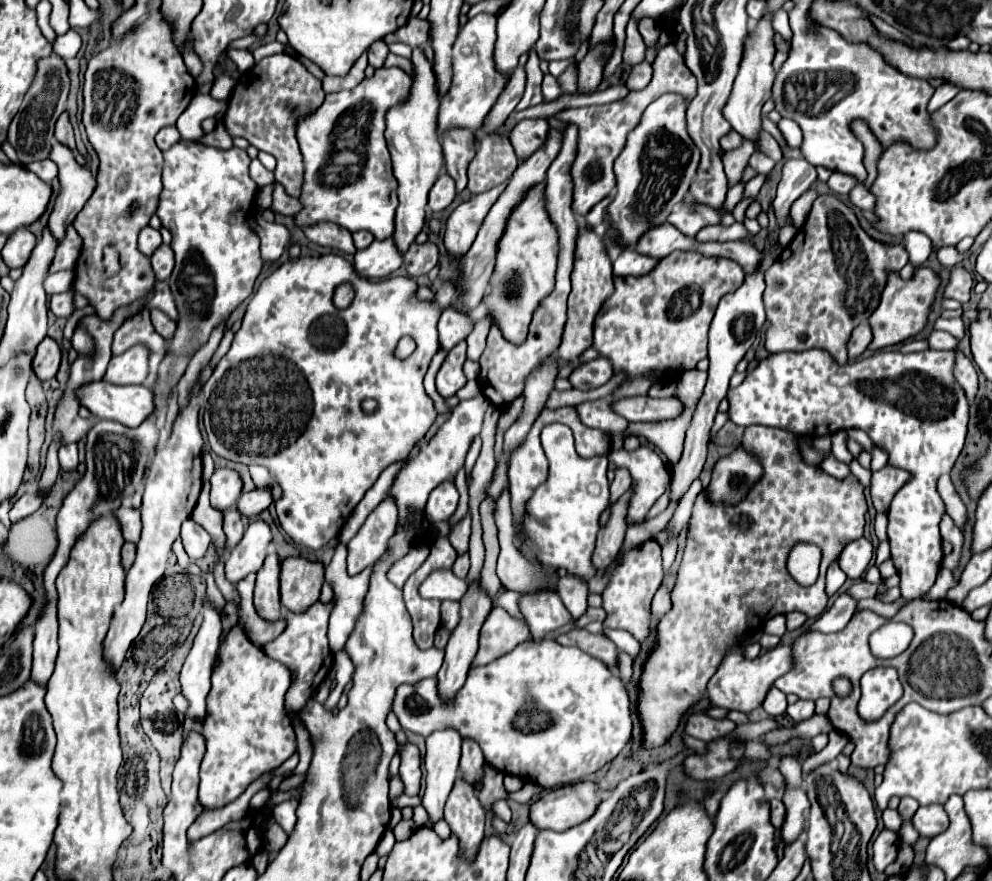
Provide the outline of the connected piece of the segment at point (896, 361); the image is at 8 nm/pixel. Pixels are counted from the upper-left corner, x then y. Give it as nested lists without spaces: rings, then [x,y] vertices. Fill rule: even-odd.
[[[808,349],[808,351],[802,351],[802,353],[774,353],[766,359],[762,359],[758,363],[758,367],[748,373],[748,377],[732,389],[732,393],[726,395],[730,407],[728,407],[728,419],[740,427],[748,427],[748,425],[768,425],[768,427],[780,427],[780,429],[786,429],[786,431],[792,431],[796,435],[808,435],[808,437],[816,437],[816,435],[830,435],[830,433],[836,433],[836,431],[844,431],[844,429],[862,429],[870,435],[870,439],[884,447],[890,455],[890,465],[894,467],[900,467],[900,469],[906,469],[912,473],[912,481],[906,483],[892,499],[890,503],[890,511],[888,511],[888,517],[890,517],[890,523],[888,523],[888,541],[890,541],[890,555],[892,555],[892,561],[898,569],[898,575],[900,575],[900,593],[904,599],[920,599],[924,597],[930,587],[934,585],[936,581],[936,573],[942,565],[942,547],[940,547],[940,531],[938,531],[938,525],[942,521],[942,515],[946,513],[944,509],[944,503],[936,491],[936,481],[940,475],[944,473],[950,473],[950,469],[954,467],[962,447],[964,447],[964,437],[966,437],[966,427],[968,427],[968,401],[966,401],[966,395],[962,391],[962,387],[956,383],[954,375],[952,375],[952,367],[954,367],[954,353],[952,351],[932,351],[932,349],[926,349],[926,351],[918,351],[918,353],[906,353],[902,355],[900,351],[880,351],[880,353],[874,353],[866,359],[854,359],[854,361],[848,361],[846,365],[838,365],[836,359],[824,351],[824,349]]]

